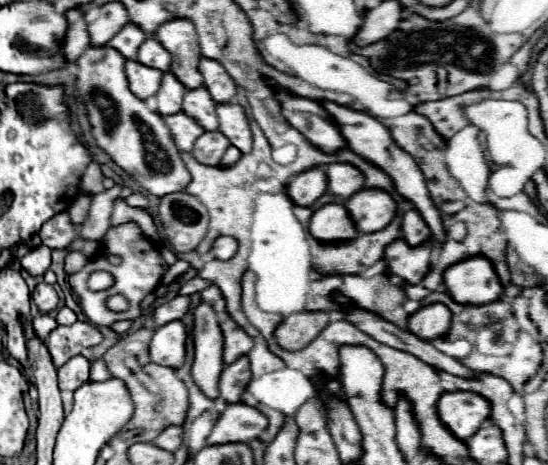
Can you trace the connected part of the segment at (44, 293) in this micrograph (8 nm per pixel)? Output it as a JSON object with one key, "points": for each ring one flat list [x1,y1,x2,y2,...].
{"points":[[41,282,41,284,37,284,37,288,33,292,33,300,41,312,53,312,57,308,59,296,51,284]]}

